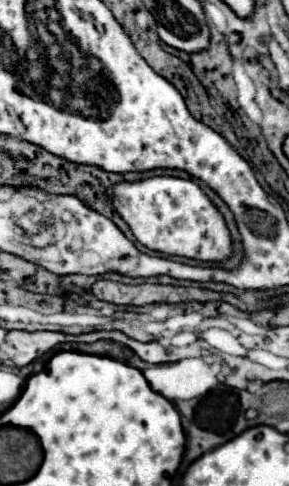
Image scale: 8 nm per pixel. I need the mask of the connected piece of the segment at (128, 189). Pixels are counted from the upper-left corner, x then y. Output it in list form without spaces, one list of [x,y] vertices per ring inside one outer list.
[[[149,177],[141,181],[121,181],[107,189],[113,209],[147,249],[199,261],[223,261],[231,255],[231,233],[209,197],[191,179]]]

